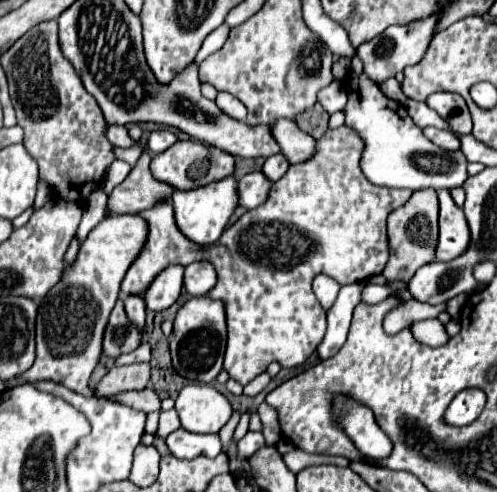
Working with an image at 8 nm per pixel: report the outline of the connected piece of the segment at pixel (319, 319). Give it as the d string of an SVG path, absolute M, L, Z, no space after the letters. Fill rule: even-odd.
M343 125L327 131L317 141L317 155L307 163L291 165L283 179L273 183L269 199L257 209L247 211L237 225L225 229L217 243L205 247L183 237L175 223L171 201L159 203L149 211L143 211L143 219L149 223L149 237L143 247L143 253L129 267L123 283L121 297L139 295L143 297L151 281L169 265L189 265L193 261L211 261L217 272L217 284L207 293L211 299L225 303L227 315L227 351L225 351L225 371L247 385L259 373L267 369L269 363L279 361L281 367L301 365L319 345L319 339L325 335L325 309L319 305L317 297L311 291L311 281L317 273L333 275L341 285L367 281L373 275L379 275L389 259L389 237L387 237L387 215L401 207L413 191L409 189L391 189L373 185L361 171L361 153L363 139L357 131Z

